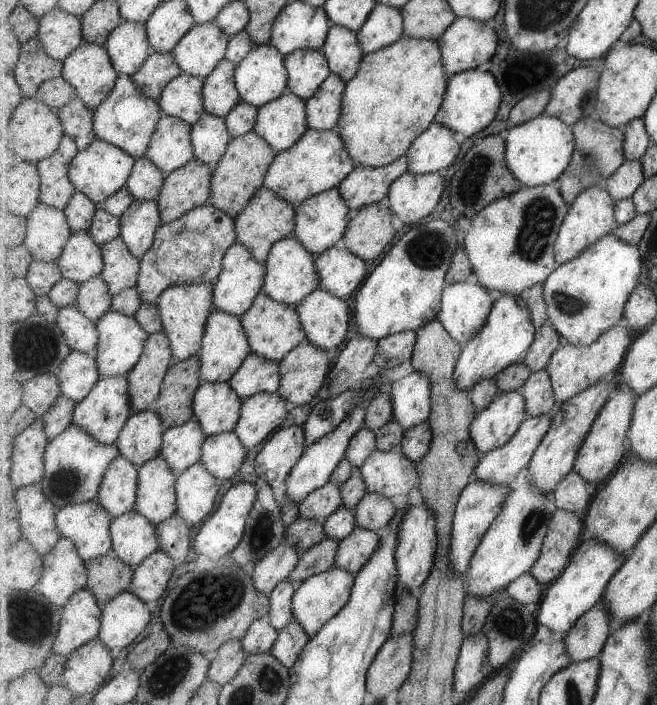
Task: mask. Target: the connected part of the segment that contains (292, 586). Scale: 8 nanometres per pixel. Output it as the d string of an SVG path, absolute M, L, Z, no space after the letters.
M287 580L280 583L269 596L270 614L267 619L278 632L295 620L292 612L292 599L298 592L299 586L301 583Z

